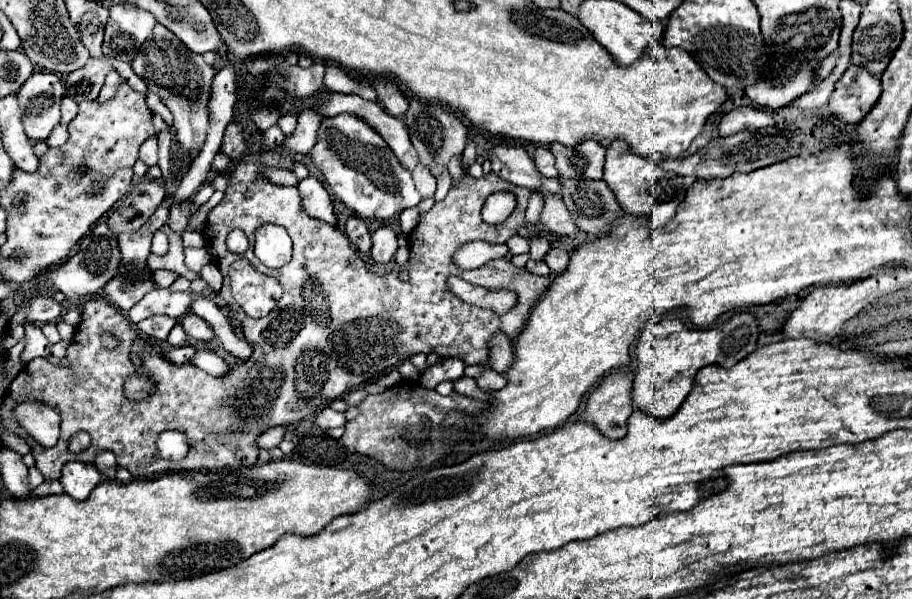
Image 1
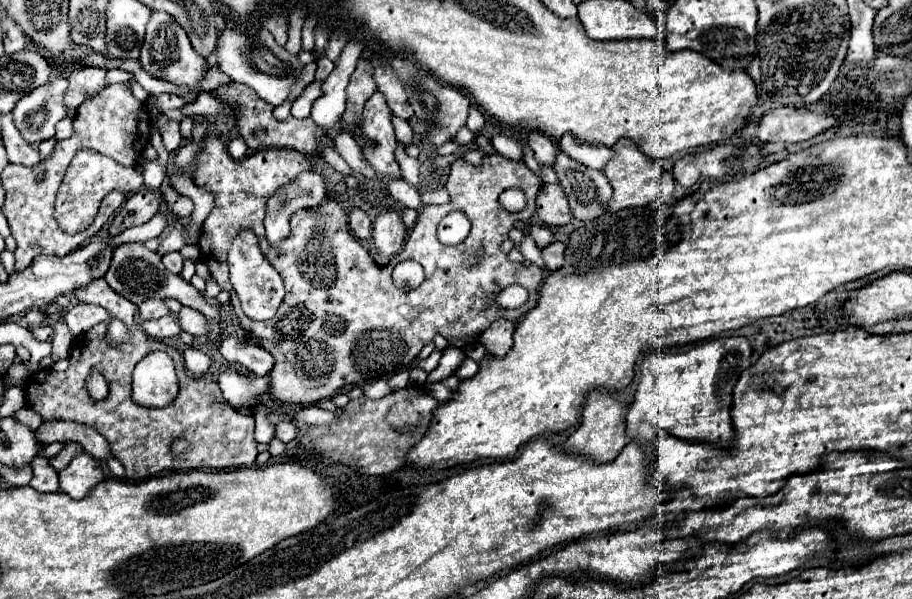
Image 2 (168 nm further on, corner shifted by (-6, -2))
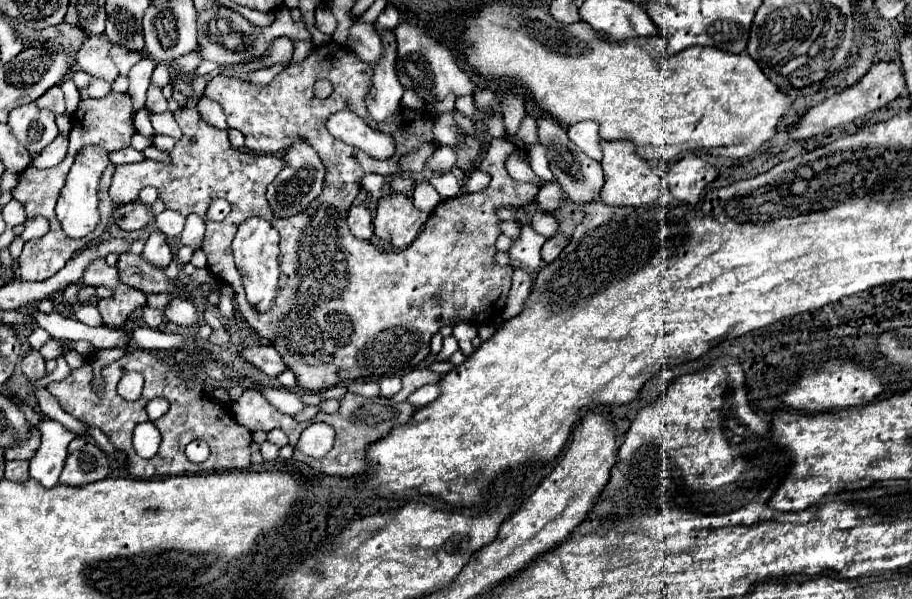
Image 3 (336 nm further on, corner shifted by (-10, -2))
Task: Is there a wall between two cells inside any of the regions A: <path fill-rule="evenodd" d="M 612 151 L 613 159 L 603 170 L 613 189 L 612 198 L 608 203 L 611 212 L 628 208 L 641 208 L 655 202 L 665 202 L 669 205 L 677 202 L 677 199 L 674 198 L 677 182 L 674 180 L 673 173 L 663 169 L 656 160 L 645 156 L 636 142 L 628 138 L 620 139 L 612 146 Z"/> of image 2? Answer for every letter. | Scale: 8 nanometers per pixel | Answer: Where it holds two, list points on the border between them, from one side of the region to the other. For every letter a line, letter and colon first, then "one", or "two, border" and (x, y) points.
A: one

